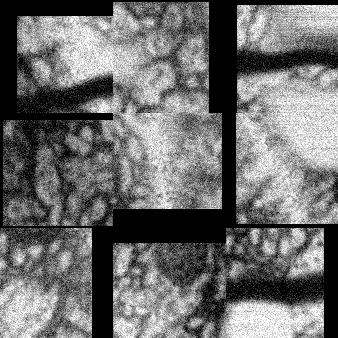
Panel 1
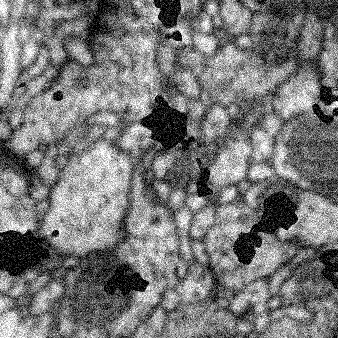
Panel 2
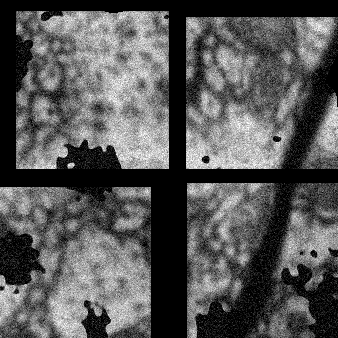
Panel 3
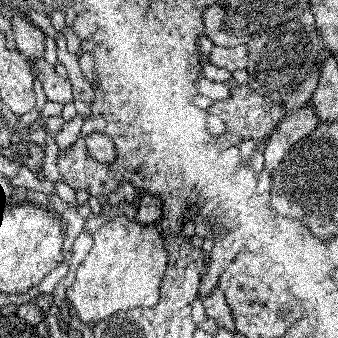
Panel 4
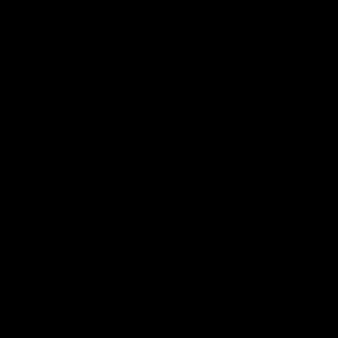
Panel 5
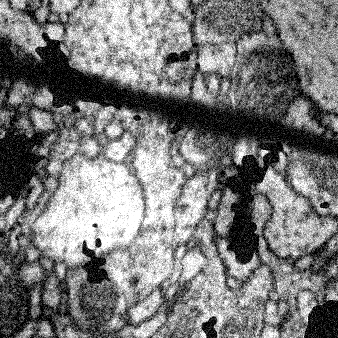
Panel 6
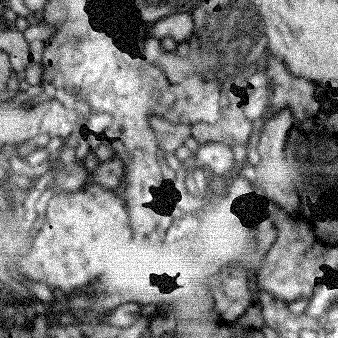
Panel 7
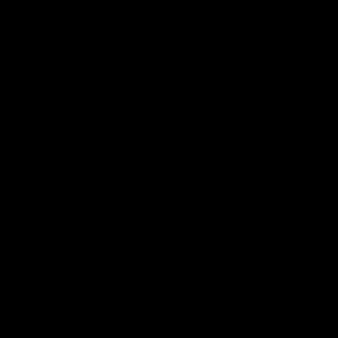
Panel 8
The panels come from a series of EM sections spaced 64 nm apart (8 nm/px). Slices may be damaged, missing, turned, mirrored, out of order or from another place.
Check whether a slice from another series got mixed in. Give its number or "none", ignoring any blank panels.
none

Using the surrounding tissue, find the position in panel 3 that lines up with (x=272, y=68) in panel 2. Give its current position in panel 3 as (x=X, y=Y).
(x=263, y=116)

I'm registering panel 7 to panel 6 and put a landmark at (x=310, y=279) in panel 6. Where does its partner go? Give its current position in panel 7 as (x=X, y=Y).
(x=312, y=315)

